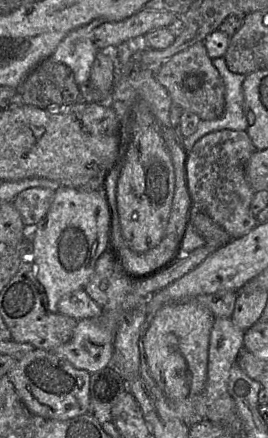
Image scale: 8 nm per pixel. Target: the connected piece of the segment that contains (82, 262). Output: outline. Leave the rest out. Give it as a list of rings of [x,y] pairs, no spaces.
[[[60,185],[54,191],[52,203],[46,216],[36,225],[32,241],[36,278],[45,289],[48,307],[52,313],[58,313],[57,305],[64,295],[84,289],[88,283],[97,259],[105,251],[107,220],[107,197],[102,185],[97,191],[80,190],[65,185]]]

